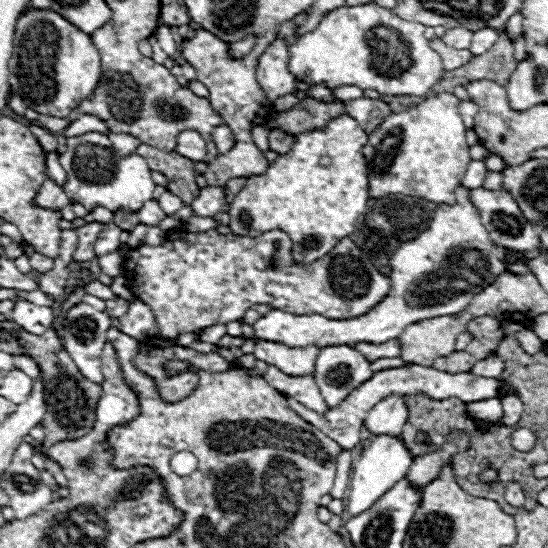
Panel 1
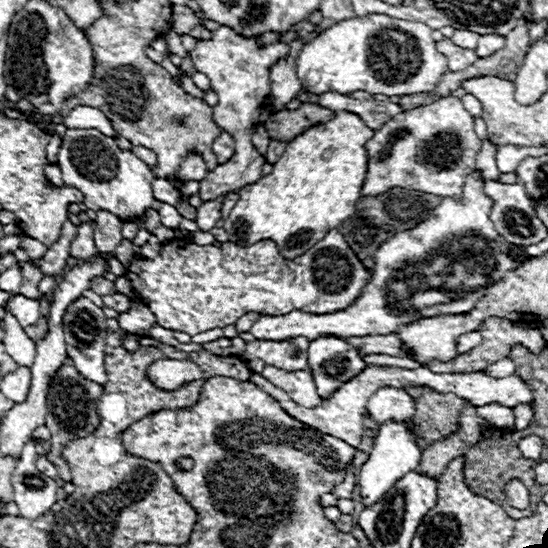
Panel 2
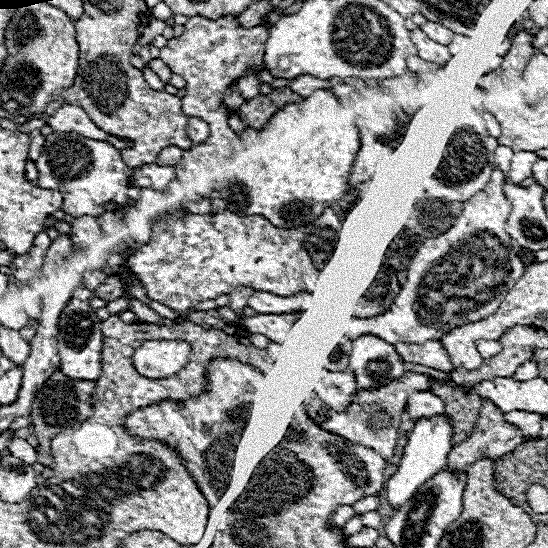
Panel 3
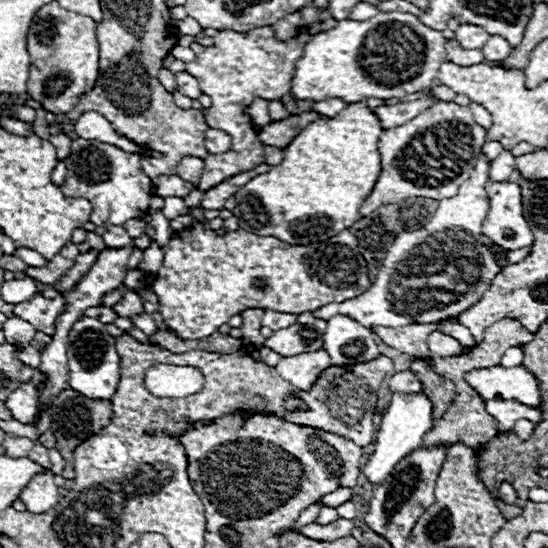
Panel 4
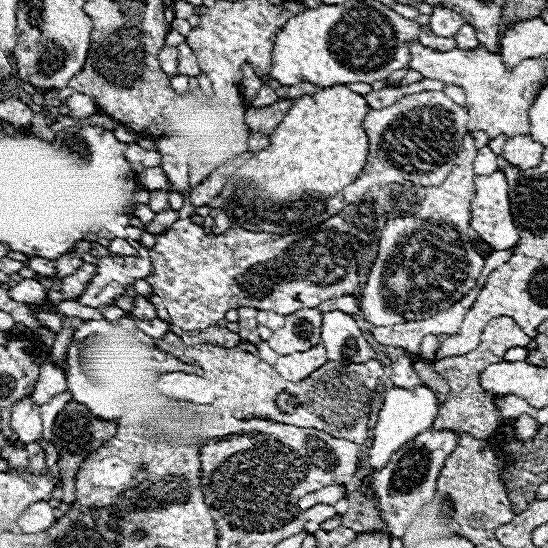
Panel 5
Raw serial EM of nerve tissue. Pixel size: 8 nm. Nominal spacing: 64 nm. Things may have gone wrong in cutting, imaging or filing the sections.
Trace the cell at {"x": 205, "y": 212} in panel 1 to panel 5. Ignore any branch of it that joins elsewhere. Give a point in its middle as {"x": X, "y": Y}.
{"x": 204, "y": 193}

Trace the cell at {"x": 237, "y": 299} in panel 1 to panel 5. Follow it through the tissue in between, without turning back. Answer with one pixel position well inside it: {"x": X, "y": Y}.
{"x": 200, "y": 276}

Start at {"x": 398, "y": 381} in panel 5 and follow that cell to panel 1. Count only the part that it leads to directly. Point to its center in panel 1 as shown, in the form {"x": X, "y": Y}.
{"x": 388, "y": 418}

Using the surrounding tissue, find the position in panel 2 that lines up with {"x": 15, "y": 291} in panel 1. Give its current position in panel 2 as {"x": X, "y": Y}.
{"x": 13, "y": 279}

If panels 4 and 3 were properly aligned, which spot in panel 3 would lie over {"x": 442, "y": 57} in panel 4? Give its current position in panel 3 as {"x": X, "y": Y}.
{"x": 409, "y": 47}

